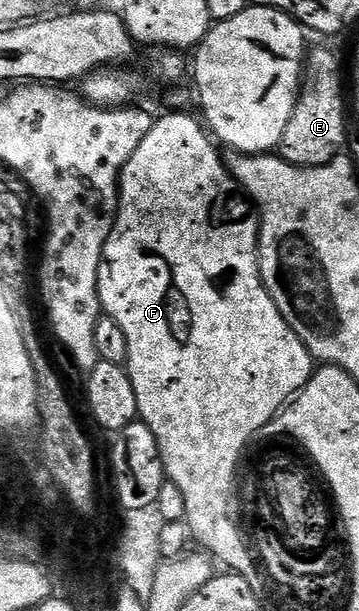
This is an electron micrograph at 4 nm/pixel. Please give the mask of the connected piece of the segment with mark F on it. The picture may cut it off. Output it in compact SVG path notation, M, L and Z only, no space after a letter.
M188 113L168 114L172 115L164 115L153 122L150 133L146 133L142 145L134 149L134 157L130 157L120 175L120 208L116 210L116 223L112 226L112 232L104 246L104 259L100 263L98 273L100 305L103 314L118 321L118 325L122 325L122 333L126 333L128 346L126 370L134 385L134 393L138 397L138 419L139 422L146 424L158 441L167 482L178 485L178 489L182 489L182 497L186 497L184 517L191 538L193 540L196 538L205 547L201 548L217 564L225 563L228 566L225 568L229 572L251 580L254 555L250 550L249 540L246 535L244 537L242 533L244 531L238 526L237 516L232 516L232 482L236 479L236 462L239 461L240 454L241 457L245 454L254 433L280 414L290 400L305 387L308 378L312 376L314 360L306 345L302 345L302 341L294 333L294 329L290 329L278 305L274 305L270 293L264 287L264 282L260 280L258 223L254 218L254 207L242 194L240 184L228 172L228 164L222 155L220 159L213 136L197 116L196 120L192 115L184 115Z

